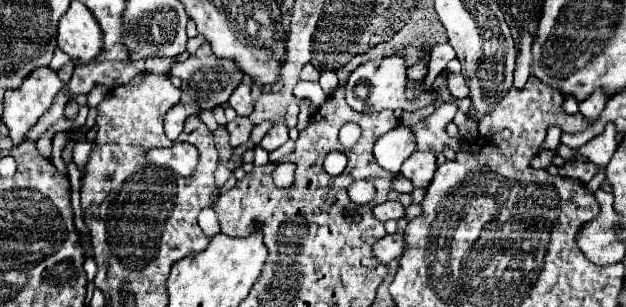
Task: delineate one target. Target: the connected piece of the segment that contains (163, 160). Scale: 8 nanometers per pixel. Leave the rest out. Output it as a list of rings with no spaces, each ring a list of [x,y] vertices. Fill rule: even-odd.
[[[176,142],[170,148],[150,148],[146,150],[146,160],[156,166],[168,166],[174,172],[188,178],[198,166],[198,148],[188,142]]]

